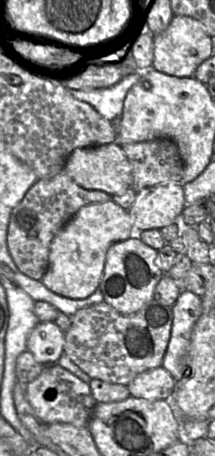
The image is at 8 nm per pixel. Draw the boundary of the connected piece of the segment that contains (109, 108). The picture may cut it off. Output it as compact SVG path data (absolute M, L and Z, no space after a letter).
M142 71L124 76L117 84L100 89L76 90L69 89L69 93L76 99L87 102L110 122L120 118L125 97L129 89L142 77Z

